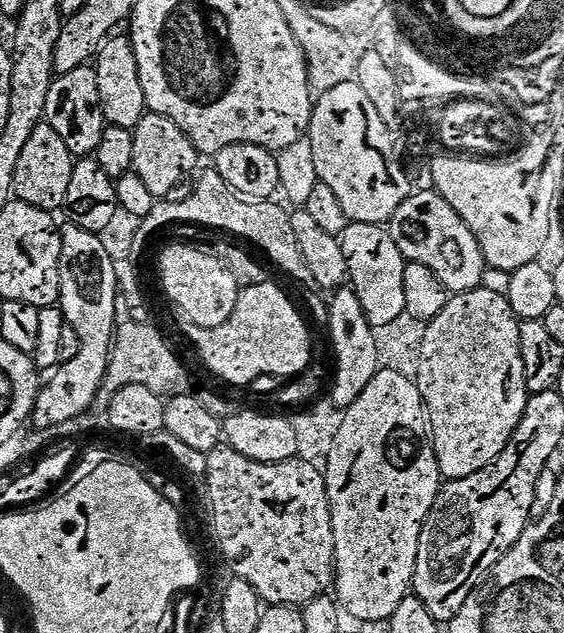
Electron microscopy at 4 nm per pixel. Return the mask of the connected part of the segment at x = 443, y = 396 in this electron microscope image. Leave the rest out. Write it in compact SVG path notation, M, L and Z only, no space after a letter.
M480 289L478 291L460 291L448 298L445 309L437 313L437 317L427 323L425 333L425 345L421 345L421 361L417 382L419 392L423 398L424 408L429 416L429 430L435 444L435 456L439 462L439 474L444 480L464 479L481 469L485 469L505 449L505 445L519 431L519 423L523 420L523 414L527 408L528 393L525 385L525 365L521 361L521 345L519 344L519 324L513 309L509 305L506 294Z

